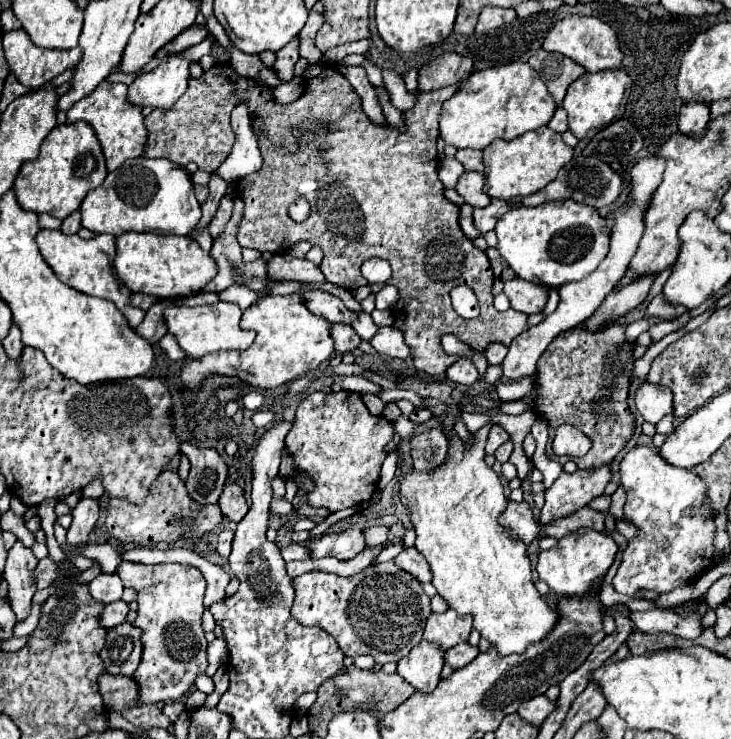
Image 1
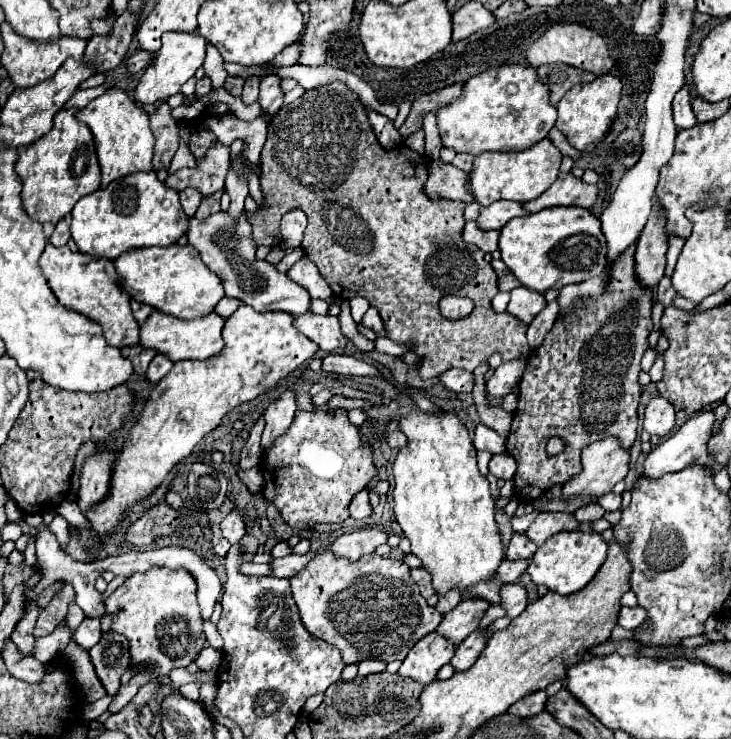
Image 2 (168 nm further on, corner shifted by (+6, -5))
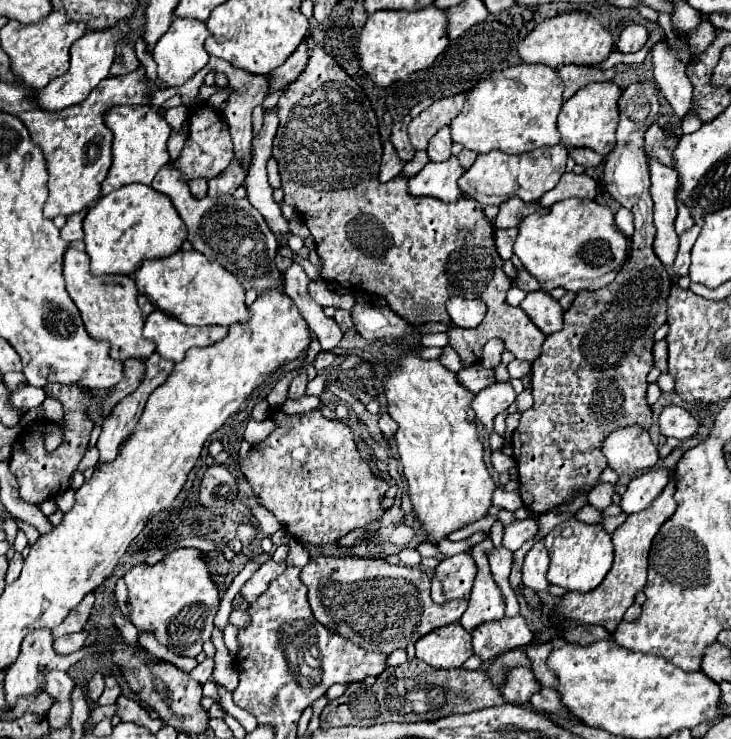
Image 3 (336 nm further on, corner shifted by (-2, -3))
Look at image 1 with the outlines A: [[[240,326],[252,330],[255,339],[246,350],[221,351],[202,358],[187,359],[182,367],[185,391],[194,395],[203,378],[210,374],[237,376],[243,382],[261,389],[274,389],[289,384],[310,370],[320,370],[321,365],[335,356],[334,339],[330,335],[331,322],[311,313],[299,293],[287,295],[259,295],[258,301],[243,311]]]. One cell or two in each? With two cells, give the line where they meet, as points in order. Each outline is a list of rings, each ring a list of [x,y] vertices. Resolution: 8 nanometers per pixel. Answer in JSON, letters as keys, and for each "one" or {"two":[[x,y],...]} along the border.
{"A":"one"}

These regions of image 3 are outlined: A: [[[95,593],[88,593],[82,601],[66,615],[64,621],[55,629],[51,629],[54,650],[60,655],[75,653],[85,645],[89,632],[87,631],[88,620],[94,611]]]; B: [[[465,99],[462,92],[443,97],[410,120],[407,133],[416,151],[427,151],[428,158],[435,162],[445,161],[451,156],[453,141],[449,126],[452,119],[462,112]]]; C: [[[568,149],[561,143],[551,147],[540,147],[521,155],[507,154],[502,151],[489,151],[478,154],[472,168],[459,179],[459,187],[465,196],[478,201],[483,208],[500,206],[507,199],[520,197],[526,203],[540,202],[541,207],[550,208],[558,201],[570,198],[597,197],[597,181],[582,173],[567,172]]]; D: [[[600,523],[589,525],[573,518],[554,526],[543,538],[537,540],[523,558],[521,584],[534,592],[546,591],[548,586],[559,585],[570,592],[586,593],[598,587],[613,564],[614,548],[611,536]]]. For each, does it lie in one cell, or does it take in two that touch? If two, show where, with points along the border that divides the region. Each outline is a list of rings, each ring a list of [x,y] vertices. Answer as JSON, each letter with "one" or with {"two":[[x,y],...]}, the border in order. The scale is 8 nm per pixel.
{"A":{"two":[[85,629],[69,632],[55,639]]},"B":{"two":[[448,126],[443,126],[428,141],[425,150]]},"C":{"two":[[566,172],[553,187],[539,201]]},"D":{"two":[[543,540],[549,556],[545,578],[551,583]]}}

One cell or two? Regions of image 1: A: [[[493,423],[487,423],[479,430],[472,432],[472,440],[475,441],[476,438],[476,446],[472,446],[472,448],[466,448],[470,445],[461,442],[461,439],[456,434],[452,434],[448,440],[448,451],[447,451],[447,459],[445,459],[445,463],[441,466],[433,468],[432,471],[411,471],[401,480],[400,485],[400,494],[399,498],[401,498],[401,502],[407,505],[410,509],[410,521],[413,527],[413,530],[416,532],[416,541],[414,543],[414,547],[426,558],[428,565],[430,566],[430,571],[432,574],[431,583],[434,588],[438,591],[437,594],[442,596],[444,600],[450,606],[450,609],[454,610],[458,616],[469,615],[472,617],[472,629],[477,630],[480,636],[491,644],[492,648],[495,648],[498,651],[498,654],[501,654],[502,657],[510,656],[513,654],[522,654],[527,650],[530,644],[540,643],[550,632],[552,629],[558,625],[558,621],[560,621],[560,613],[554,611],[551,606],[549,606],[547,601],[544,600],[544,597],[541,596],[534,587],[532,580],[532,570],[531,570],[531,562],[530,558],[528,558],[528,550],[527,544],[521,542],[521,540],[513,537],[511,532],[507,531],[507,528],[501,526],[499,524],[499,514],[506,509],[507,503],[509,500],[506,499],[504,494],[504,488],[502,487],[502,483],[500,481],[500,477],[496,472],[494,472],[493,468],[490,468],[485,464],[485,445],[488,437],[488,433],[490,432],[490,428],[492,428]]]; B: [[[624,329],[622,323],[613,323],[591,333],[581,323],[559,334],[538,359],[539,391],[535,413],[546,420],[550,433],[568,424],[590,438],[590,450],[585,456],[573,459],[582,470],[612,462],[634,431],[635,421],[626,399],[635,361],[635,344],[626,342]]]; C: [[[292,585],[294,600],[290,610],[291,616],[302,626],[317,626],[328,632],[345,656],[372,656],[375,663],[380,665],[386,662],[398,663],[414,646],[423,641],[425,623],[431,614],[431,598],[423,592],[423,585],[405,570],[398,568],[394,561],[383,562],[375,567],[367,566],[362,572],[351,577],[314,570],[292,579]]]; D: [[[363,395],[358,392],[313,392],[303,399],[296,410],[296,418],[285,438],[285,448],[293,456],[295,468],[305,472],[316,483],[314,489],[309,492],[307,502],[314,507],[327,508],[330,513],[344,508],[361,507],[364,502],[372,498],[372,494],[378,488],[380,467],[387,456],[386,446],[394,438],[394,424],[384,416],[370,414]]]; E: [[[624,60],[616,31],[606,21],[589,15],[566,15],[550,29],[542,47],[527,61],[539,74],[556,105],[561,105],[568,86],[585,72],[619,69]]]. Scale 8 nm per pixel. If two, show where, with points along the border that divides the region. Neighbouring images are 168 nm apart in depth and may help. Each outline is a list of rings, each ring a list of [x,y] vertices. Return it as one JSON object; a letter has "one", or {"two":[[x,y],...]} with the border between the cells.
{"A":"one","B":"one","C":"one","D":"one","E":{"two":[[541,47],[547,51],[559,52],[573,59],[585,71]]}}

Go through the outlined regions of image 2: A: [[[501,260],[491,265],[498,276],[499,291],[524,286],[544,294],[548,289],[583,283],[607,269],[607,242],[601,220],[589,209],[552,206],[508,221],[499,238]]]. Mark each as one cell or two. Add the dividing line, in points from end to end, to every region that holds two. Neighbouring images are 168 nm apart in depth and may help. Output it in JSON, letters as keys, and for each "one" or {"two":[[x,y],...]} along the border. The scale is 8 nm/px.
{"A":{"two":[[502,260],[512,273],[522,285]]}}

